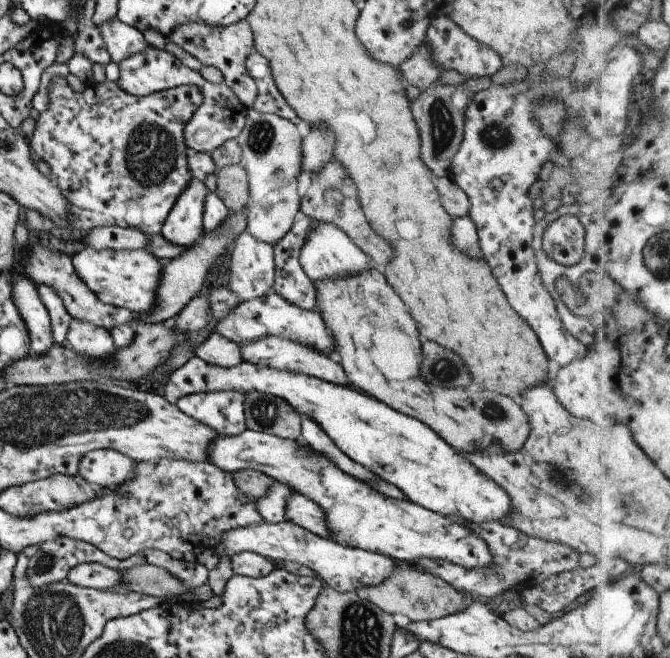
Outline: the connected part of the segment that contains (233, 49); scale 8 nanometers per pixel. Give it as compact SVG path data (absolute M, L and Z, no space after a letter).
M246 19L231 25L220 26L204 22L186 23L170 30L166 38L195 56L204 66L218 68L223 73L224 82L234 89L235 95L238 95L241 103L246 105L248 110L252 108L259 90L256 81L251 78L245 65L248 55L255 48L253 32Z

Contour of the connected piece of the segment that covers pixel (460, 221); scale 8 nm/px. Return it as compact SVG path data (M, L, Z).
M470 215L454 217L450 225L450 242L455 249L471 259L482 259L483 252L477 226Z

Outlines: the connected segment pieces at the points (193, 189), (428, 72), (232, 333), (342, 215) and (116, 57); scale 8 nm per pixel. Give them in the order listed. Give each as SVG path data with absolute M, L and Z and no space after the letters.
M194 177L174 203L161 228L168 243L187 249L204 233L203 212L208 189Z
M425 42L398 70L410 85L421 91L432 87L442 74L442 70L433 63L431 50Z
M276 292L268 296L261 296L260 299L242 301L222 320L217 321L215 328L216 332L239 346L262 337L286 337L310 345L312 348L328 353L337 359L331 333L324 324L318 310L305 311L295 307Z
M332 162L332 168L324 167L319 173L311 173L311 180L312 184L301 197L301 214L314 221L335 224L352 239L360 250L364 251L364 254L367 254L374 266L381 270L386 267L394 254L392 243L370 226L359 201L356 183L348 176L344 166L340 166L340 162Z
M118 18L108 20L99 30L112 56L112 62L117 64L148 46L142 31L124 24Z

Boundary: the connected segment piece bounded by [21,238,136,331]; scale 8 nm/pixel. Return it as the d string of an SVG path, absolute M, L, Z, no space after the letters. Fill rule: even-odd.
M44 238L35 239L34 246L28 249L28 254L22 259L22 272L32 282L36 285L52 287L63 300L67 312L73 319L85 320L99 327L107 328L109 331L114 325L130 324L133 326L136 316L131 310L114 305L110 306L99 301L98 297L78 276L71 257L56 249L51 250L47 245Z

